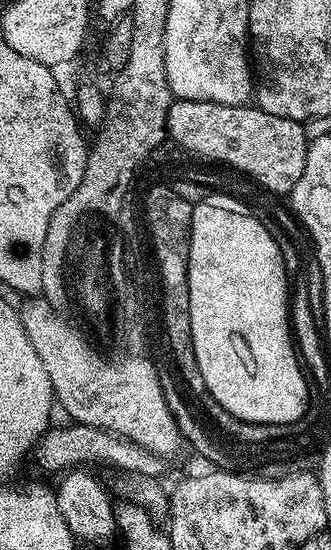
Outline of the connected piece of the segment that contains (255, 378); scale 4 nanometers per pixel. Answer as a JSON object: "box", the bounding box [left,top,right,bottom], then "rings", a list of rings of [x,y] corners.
{"box":[187,202,310,425],"rings":[[[198,202],[191,217],[187,260],[191,337],[199,373],[203,373],[211,397],[215,397],[227,413],[235,413],[235,417],[243,421],[292,425],[301,421],[309,403],[310,384],[291,334],[291,279],[274,237],[253,219],[241,219],[241,215],[229,215],[229,211],[217,211],[217,207],[202,207]]]}

